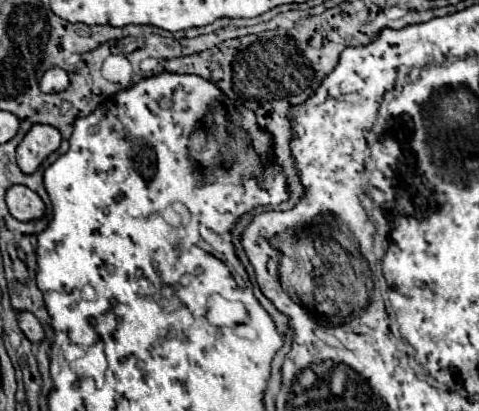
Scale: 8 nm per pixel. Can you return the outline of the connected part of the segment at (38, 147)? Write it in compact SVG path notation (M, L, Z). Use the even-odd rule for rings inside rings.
M33 125L31 131L17 147L17 165L25 175L37 171L37 167L61 145L61 133L51 125Z

